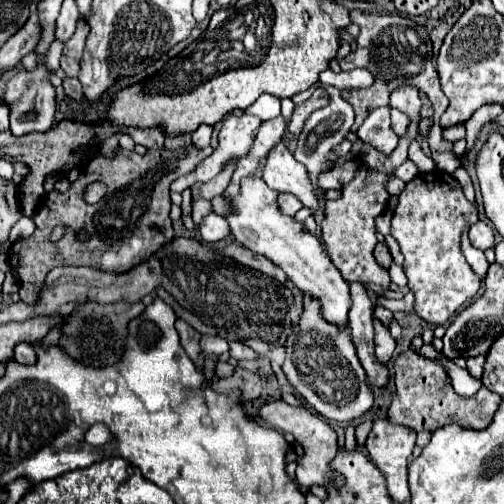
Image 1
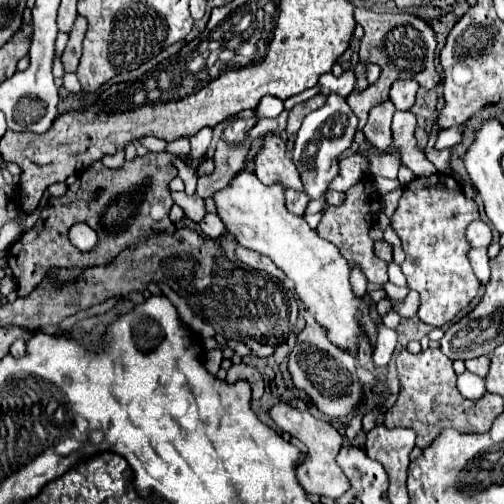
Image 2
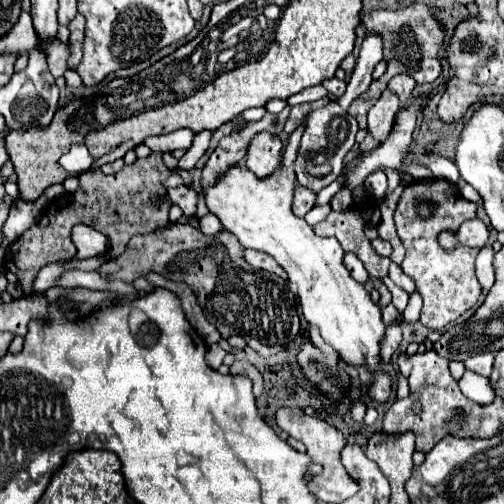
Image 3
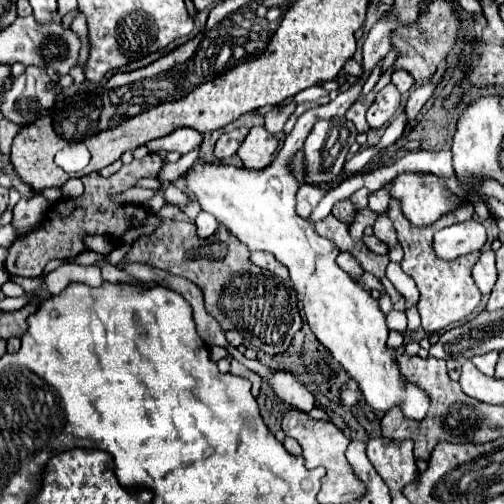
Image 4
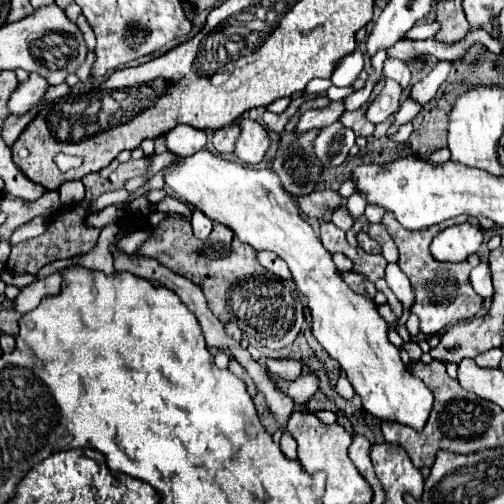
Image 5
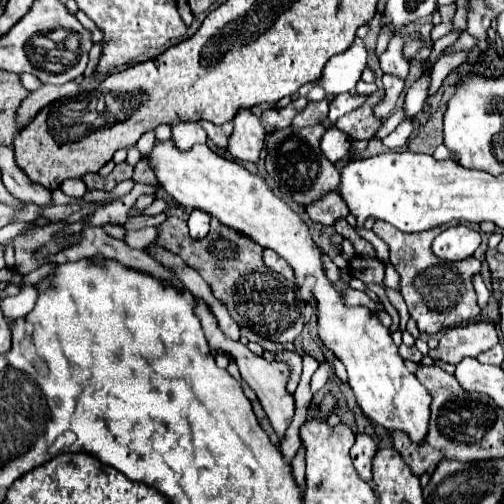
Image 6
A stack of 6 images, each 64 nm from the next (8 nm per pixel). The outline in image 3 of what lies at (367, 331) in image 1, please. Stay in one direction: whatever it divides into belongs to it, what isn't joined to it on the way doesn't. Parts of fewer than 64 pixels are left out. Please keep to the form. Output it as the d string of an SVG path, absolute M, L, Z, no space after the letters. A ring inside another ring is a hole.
M346 254L344 256L344 264L348 266L348 270L350 270L350 274L352 274L354 280L358 280L360 284L366 284L368 282L368 272L366 272L364 264L354 254Z

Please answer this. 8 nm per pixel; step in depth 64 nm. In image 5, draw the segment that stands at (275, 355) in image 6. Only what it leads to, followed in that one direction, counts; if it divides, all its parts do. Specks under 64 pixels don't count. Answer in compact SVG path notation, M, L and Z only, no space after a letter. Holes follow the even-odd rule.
M282 358L282 360L264 360L264 362L268 368L274 368L274 372L278 372L286 380L294 380L300 376L300 362L296 360Z

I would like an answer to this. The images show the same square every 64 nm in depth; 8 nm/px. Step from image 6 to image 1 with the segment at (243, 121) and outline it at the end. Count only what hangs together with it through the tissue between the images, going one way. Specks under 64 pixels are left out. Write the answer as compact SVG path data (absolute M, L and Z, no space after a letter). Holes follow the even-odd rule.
M282 142L268 154L262 178L270 188L296 196L304 208L312 210L312 216L318 214L320 196L316 196L316 188L308 180L308 170Z

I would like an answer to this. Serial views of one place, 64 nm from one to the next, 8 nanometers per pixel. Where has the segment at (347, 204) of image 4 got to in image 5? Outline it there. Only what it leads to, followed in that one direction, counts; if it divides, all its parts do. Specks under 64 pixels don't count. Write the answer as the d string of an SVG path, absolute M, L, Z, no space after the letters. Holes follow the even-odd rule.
M344 206L344 208L338 208L334 214L332 214L332 222L340 228L340 230L350 230L352 228L352 224L354 224L354 220L352 220L352 216L350 216L350 212L348 212L348 208Z

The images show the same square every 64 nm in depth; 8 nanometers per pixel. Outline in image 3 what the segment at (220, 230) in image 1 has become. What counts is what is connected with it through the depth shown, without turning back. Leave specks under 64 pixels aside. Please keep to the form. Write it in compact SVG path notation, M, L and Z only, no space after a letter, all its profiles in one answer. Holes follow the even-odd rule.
M214 214L202 216L202 218L198 220L198 224L200 224L200 230L202 230L204 234L216 234L216 232L222 230L222 224L220 224L220 220L218 220Z

